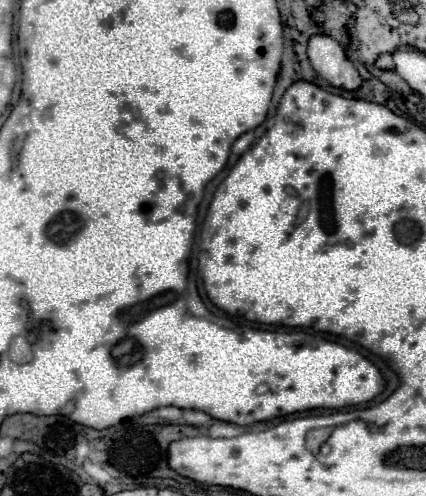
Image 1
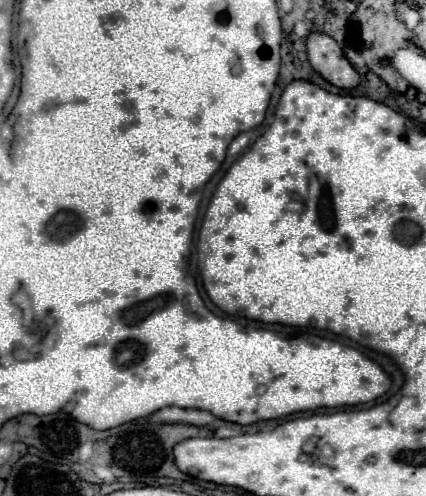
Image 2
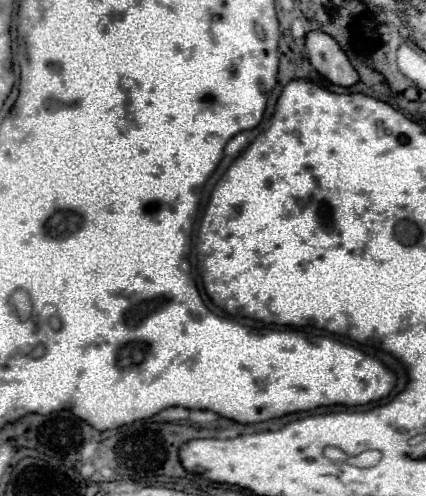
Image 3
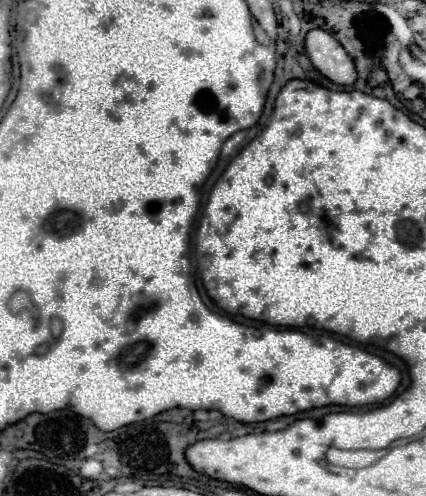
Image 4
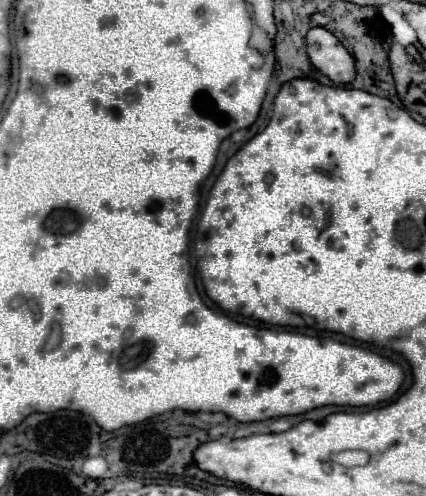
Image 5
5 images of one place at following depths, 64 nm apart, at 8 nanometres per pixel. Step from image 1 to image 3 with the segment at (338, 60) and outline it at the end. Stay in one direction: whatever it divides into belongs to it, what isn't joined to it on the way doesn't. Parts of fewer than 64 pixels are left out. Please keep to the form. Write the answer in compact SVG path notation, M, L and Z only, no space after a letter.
M308 32L306 50L312 66L336 86L354 86L358 72L350 64L346 52L326 32Z

